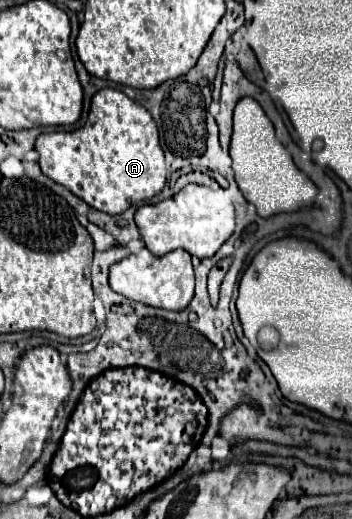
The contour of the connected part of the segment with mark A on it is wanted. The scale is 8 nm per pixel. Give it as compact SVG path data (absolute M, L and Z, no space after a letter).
M102 88L92 98L92 108L88 114L88 120L84 128L72 130L72 132L50 132L40 134L36 140L36 150L40 154L40 168L42 172L68 188L72 194L80 196L88 206L108 212L108 214L120 214L128 210L132 204L150 200L152 196L160 194L166 186L166 166L164 166L164 152L160 148L156 122L148 114L144 106L130 100L126 94L114 90L114 88Z

